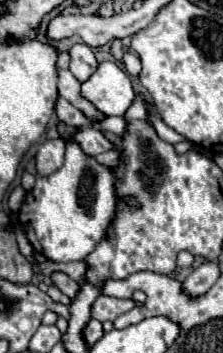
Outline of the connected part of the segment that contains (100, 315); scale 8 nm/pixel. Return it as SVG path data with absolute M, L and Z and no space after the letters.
M99 296L91 308L91 316L97 318L99 322L105 322L105 320L115 320L119 314L127 312L135 308L135 302L133 300L123 300L123 298L113 298L113 296Z

